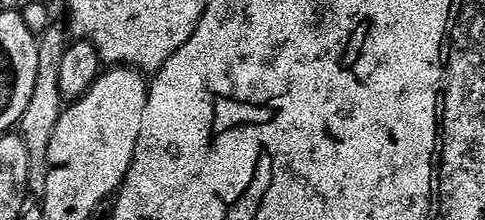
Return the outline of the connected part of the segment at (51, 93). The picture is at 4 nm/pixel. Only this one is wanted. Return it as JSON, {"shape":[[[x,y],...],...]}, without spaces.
{"shape":[[[58,25],[48,27],[46,33],[39,38],[38,76],[34,81],[34,93],[30,97],[30,105],[26,105],[26,113],[22,113],[18,124],[20,140],[26,145],[26,153],[30,153],[28,194],[36,201],[43,200],[46,193],[50,140],[54,138],[54,129],[58,129],[58,121],[66,106],[66,101],[62,97],[62,89],[58,89],[58,84],[59,68],[61,68],[62,59],[65,56],[68,35],[60,27]]]}

